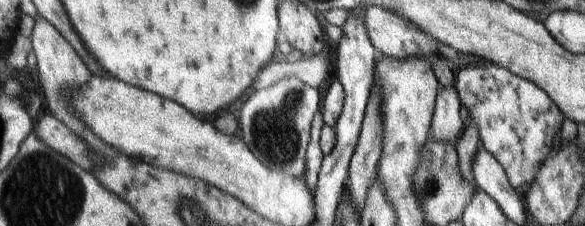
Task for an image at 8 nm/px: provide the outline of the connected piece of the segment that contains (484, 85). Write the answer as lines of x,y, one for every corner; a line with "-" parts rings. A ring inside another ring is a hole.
478,61
459,71
454,87
461,104
477,124
481,146
503,167
511,186
521,189
531,184
552,150
555,134
561,131
564,114
559,107
534,82
506,68
485,66

